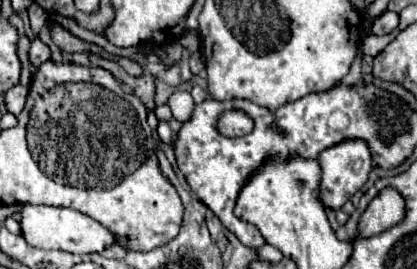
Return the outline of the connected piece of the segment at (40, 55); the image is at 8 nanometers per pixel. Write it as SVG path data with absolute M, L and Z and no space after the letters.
M34 39L32 45L30 45L28 57L30 57L30 63L32 63L34 67L38 67L38 65L42 65L44 61L50 59L50 49L48 49L40 39Z

